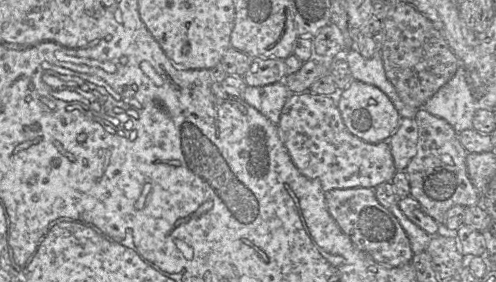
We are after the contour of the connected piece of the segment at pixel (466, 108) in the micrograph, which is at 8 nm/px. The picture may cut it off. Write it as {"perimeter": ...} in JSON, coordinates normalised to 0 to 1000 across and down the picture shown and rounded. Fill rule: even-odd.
{"perimeter":[[[927,227],[915,270],[851,383],[895,422],[921,472],[954,454],[964,358],[944,294],[940,238]]]}

